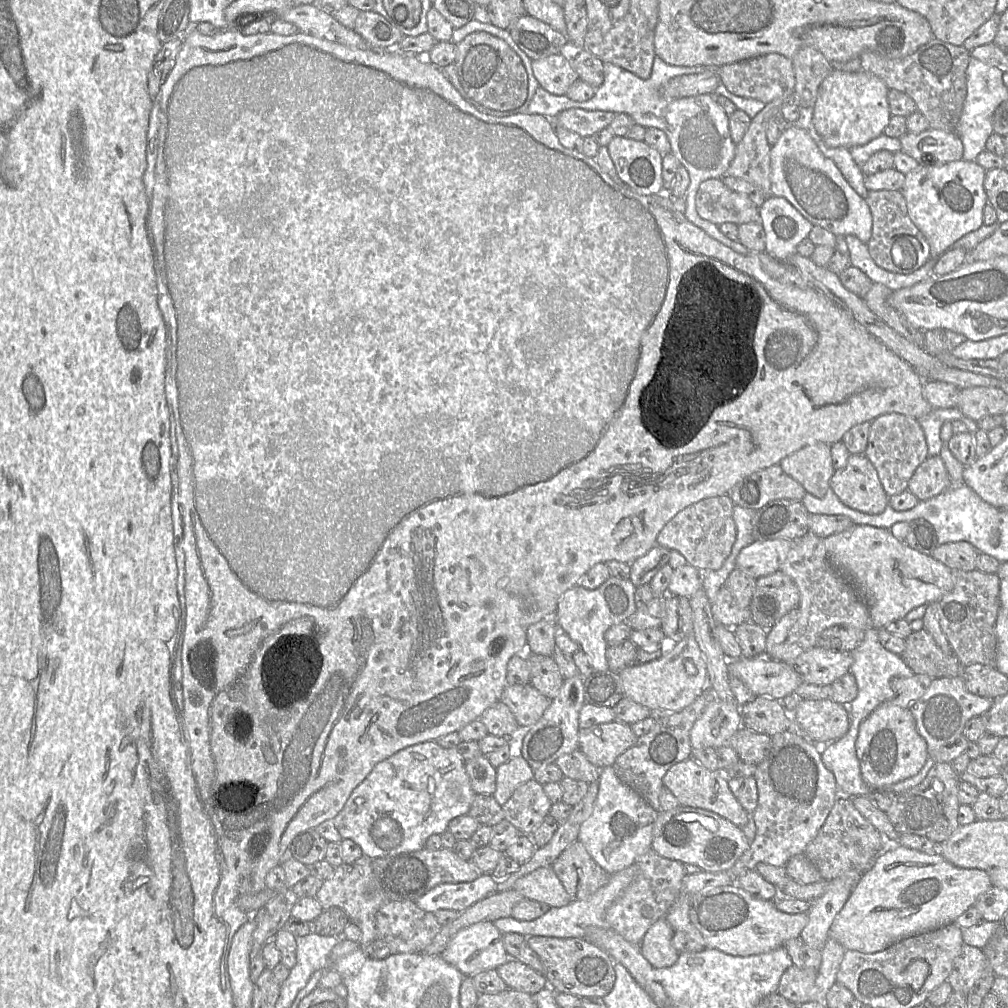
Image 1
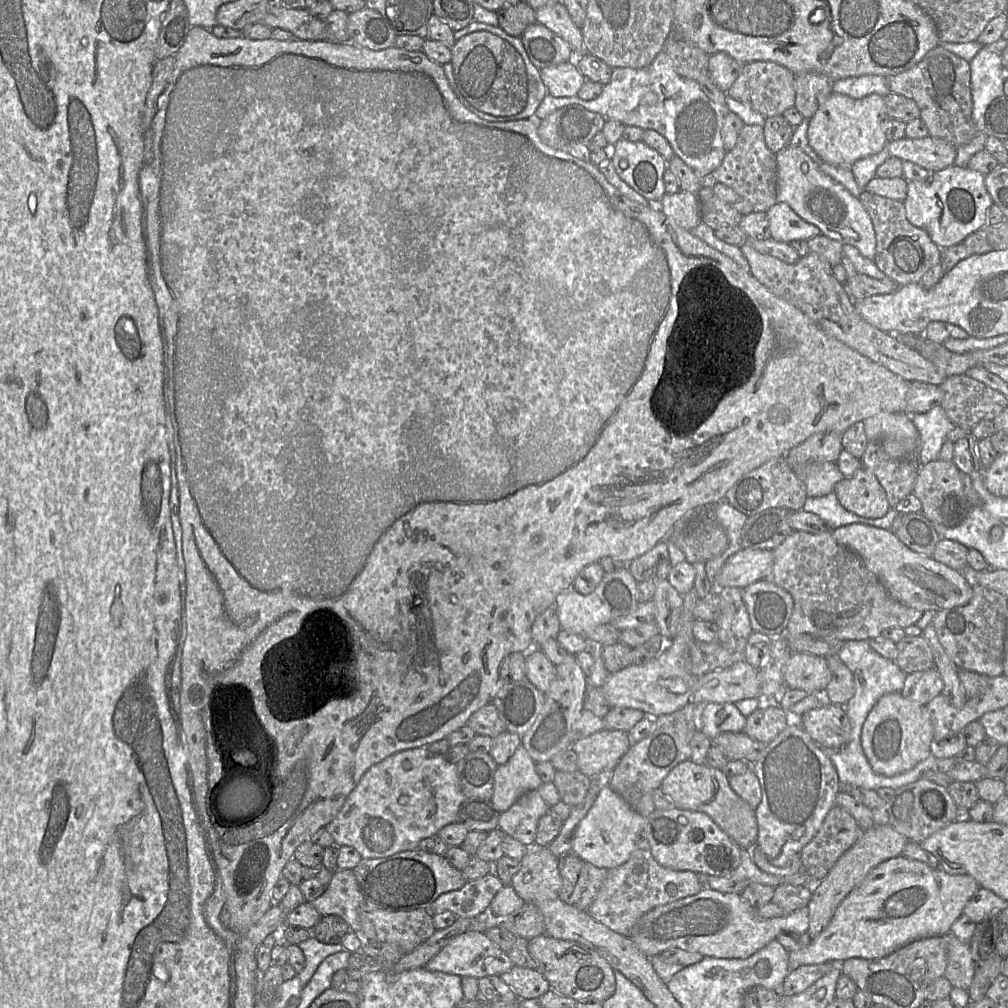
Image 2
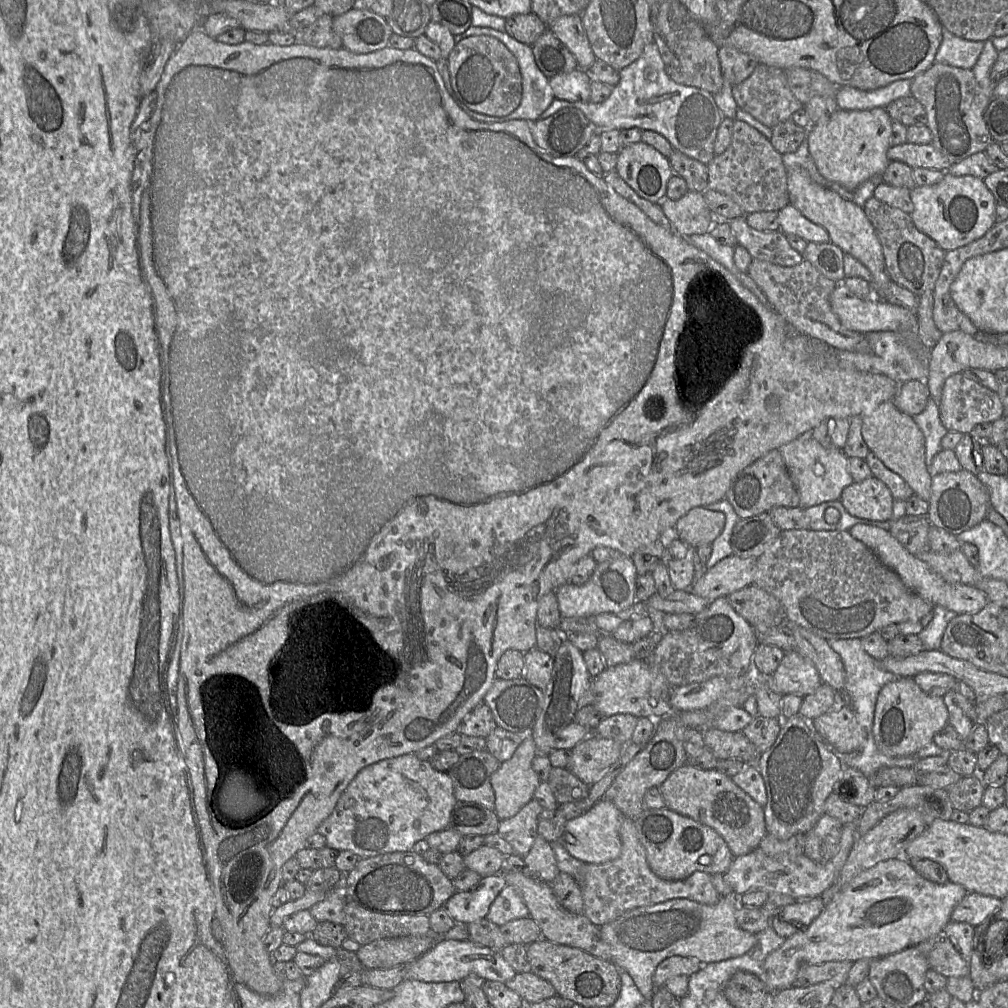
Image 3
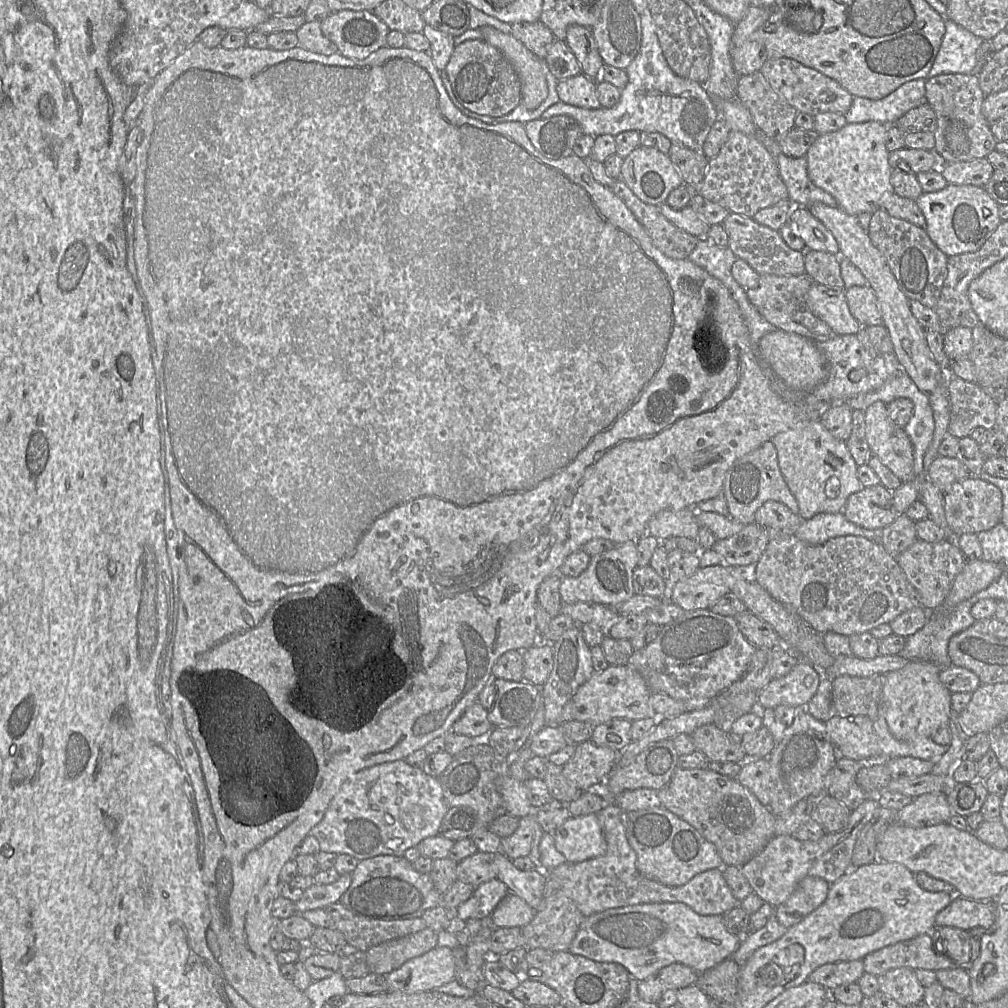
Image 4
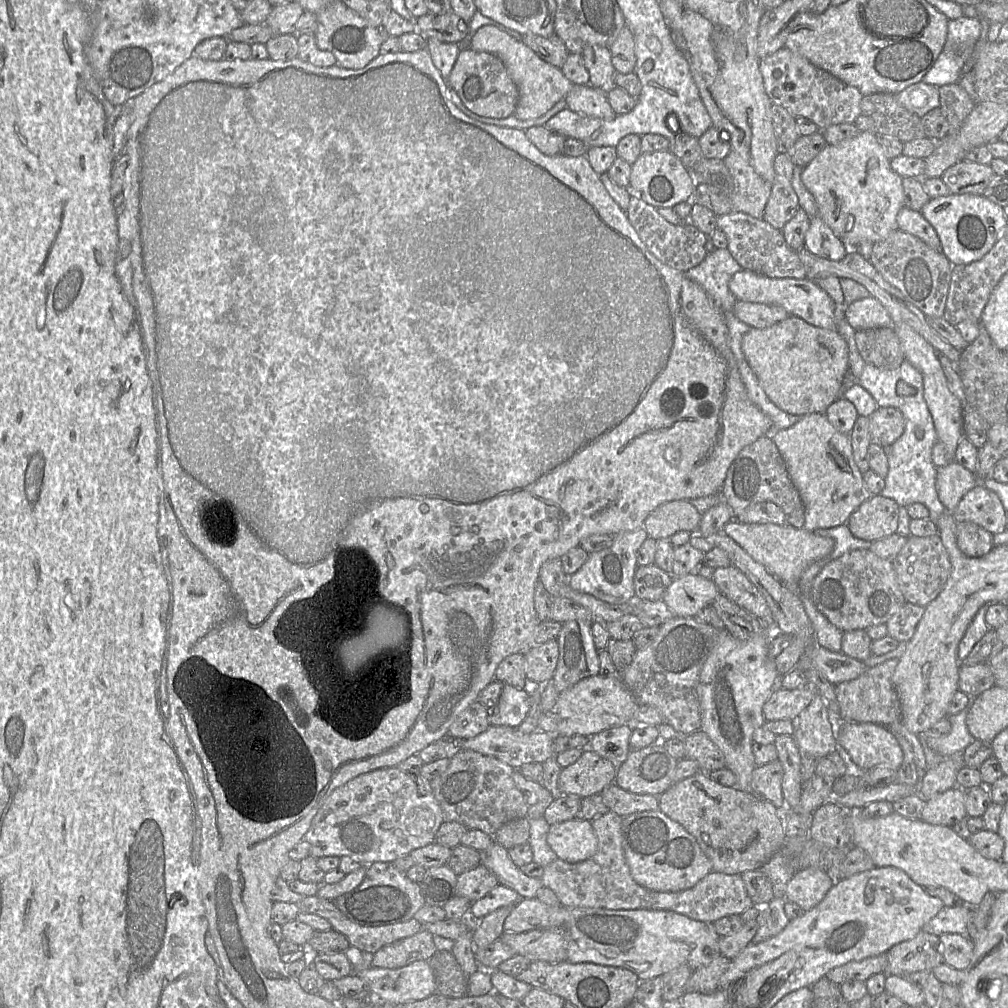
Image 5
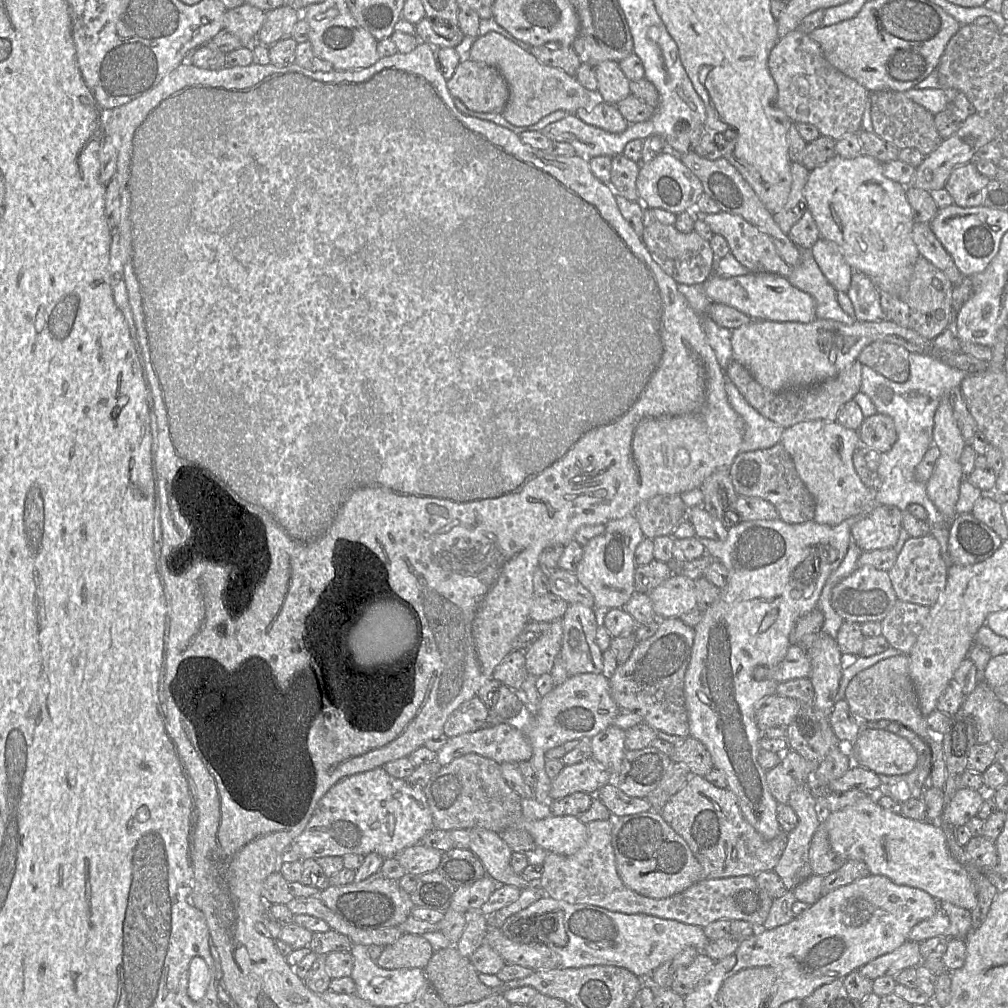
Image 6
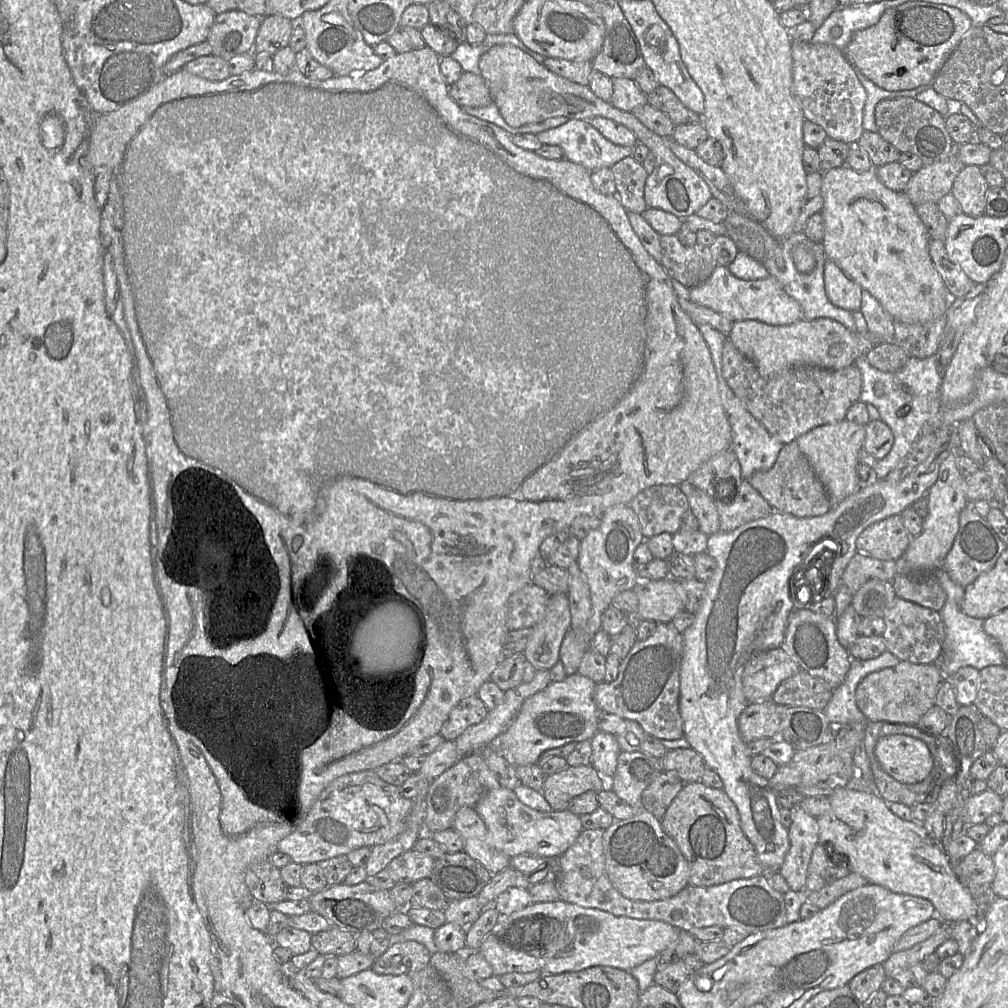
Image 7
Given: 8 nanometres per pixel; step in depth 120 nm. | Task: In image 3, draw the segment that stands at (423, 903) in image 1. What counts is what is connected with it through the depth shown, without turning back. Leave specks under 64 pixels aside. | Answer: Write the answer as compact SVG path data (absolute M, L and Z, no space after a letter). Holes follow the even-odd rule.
M502 873L482 877L473 889L455 892L444 908L456 923L468 924L486 918L490 905L506 884Z

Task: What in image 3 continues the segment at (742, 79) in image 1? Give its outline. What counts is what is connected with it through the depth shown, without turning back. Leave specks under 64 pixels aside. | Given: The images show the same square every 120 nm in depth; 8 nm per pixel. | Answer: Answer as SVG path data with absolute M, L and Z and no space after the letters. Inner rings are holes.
M761 63L748 78L732 86L732 95L739 108L771 129L781 122L790 120L797 110L804 109L804 105L793 95L788 86L785 71Z

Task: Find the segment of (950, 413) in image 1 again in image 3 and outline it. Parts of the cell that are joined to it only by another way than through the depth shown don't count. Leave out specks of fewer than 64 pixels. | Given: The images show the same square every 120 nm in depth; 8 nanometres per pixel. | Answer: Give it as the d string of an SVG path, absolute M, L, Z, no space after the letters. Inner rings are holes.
M929 399L923 412L912 417L925 439L925 464L929 468L942 449L941 440L948 433L940 420L938 405Z

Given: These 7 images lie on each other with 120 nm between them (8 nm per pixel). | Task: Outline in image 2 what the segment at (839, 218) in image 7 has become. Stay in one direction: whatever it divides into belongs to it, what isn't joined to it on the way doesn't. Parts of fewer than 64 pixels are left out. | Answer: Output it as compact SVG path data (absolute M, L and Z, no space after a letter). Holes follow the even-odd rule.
M833 91L810 119L808 143L825 162L852 168L857 160L875 155L885 147L890 122L884 97L871 94L853 99Z

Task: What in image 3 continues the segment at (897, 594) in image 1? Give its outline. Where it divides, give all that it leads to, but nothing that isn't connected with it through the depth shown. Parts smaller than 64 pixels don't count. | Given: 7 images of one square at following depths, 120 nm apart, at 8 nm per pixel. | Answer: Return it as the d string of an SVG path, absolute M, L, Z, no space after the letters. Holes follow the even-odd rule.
M856 524L848 531L856 540L875 553L883 565L892 569L904 585L934 606L942 606L955 614L977 613L989 602L987 595L972 585L951 584L934 572L925 562L911 554L892 534L873 525Z

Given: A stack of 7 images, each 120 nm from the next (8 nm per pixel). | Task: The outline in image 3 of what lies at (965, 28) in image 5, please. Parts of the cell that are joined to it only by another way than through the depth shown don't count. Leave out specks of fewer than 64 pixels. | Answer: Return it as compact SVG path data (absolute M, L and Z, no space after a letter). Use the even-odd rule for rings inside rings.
M943 28L942 41L935 56L935 63L972 70L983 47L984 41L966 40Z

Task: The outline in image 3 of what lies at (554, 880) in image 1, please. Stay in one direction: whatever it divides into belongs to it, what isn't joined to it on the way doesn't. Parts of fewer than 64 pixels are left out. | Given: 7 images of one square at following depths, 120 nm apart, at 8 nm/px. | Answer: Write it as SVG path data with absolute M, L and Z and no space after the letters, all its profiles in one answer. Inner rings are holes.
M539 835L523 859L525 862L525 867L523 868L522 873L530 878L550 884L560 872L556 864L556 859L551 844Z

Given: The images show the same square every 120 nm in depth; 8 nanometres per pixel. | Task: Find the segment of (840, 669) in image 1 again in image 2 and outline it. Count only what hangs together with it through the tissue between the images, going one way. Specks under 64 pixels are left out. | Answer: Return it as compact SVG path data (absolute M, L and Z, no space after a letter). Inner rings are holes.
M791 653L784 667L783 677L786 688L823 695L831 680L831 672L825 657Z

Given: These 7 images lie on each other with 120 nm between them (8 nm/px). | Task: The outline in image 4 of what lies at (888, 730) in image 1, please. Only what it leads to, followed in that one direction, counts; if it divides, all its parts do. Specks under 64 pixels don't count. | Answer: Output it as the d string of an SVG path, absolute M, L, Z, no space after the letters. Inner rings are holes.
M910 661L901 669L884 677L882 689L883 709L889 731L899 741L930 738L940 727L947 725L951 714L952 693L940 682L941 667L928 661Z

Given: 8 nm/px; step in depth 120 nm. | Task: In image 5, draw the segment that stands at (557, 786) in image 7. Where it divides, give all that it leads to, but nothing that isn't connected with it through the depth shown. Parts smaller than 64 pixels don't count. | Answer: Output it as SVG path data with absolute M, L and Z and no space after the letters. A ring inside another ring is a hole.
M586 748L573 764L562 768L558 787L563 795L580 798L601 794L615 783L617 768L610 760Z

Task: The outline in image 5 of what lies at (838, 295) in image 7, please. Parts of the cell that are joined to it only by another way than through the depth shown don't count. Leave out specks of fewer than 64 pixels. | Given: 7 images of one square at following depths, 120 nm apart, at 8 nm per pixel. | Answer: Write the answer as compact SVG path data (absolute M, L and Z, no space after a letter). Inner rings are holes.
M818 216L810 219L810 227L805 234L805 248L814 255L833 261L839 261L846 255L842 241Z

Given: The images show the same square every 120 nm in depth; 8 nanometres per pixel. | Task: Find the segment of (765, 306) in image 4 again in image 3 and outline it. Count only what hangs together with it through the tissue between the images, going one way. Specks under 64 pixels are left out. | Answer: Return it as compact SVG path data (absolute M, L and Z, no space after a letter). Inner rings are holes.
M752 259L748 274L766 296L768 306L795 332L820 340L838 350L871 351L865 334L845 328L831 308L830 295L838 284L821 274L809 261L803 260L798 265L785 267Z

